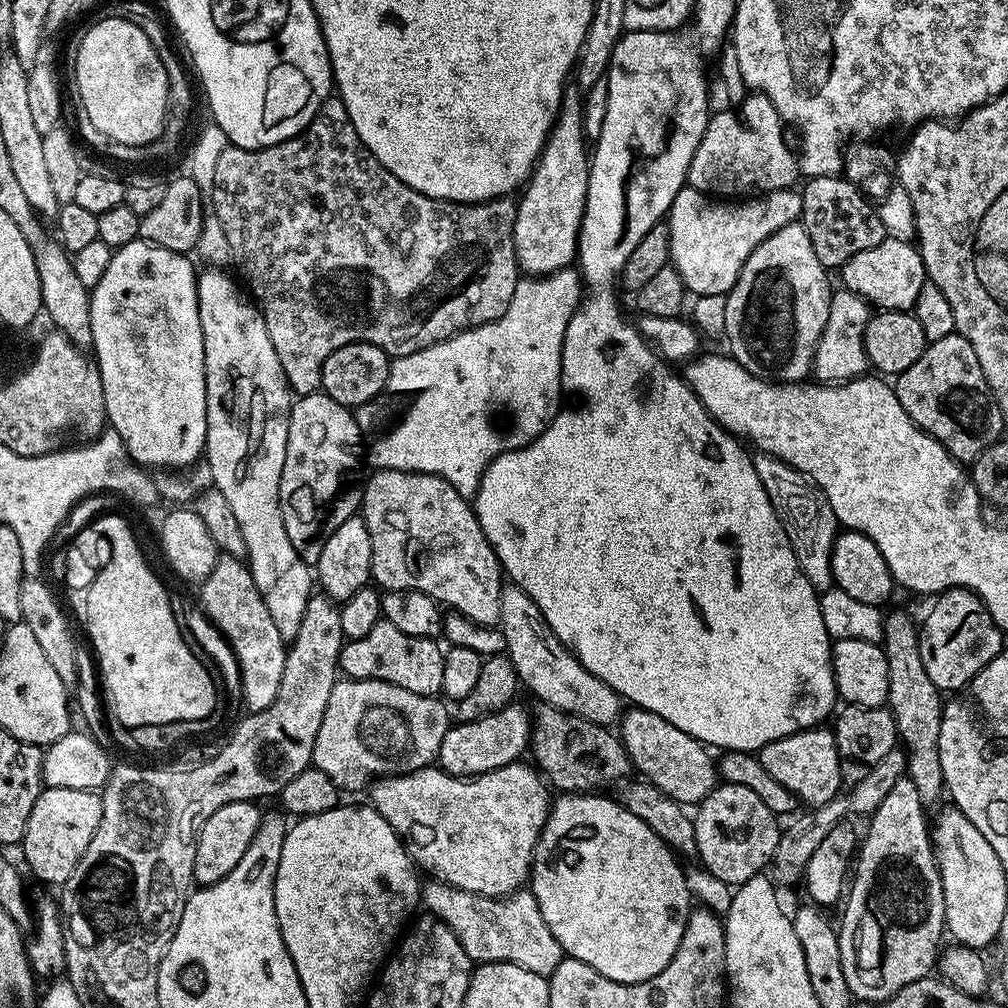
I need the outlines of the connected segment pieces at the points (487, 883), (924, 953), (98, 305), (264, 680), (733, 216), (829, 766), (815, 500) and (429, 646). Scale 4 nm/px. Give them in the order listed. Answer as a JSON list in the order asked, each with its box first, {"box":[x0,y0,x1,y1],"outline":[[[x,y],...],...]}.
[{"box":[370,762,550,898],"outline":[[[517,762],[514,764],[507,764],[493,772],[487,772],[481,776],[451,776],[450,773],[445,772],[439,766],[429,766],[427,768],[419,768],[417,772],[403,772],[400,776],[385,776],[377,779],[371,785],[370,793],[372,792],[372,800],[370,800],[371,807],[376,809],[376,814],[384,819],[385,824],[391,826],[393,832],[400,837],[403,847],[407,848],[408,855],[413,861],[429,877],[441,880],[443,884],[454,886],[458,890],[466,890],[473,892],[479,896],[495,896],[497,898],[502,896],[511,896],[517,890],[523,889],[529,883],[532,874],[532,859],[534,858],[534,850],[538,838],[544,829],[544,823],[548,817],[548,810],[550,807],[550,788],[542,779],[541,773],[535,767],[529,766],[527,768],[524,762]]]},{"box":[838,778,945,1001],"outline":[[[907,778],[894,782],[890,794],[882,798],[882,806],[867,821],[868,833],[863,833],[862,839],[858,844],[858,855],[854,860],[854,871],[852,876],[852,889],[847,889],[844,904],[844,917],[838,920],[838,935],[840,938],[840,949],[842,950],[842,974],[846,974],[846,986],[850,986],[853,997],[857,1001],[861,1000],[889,1000],[902,986],[910,986],[910,982],[921,980],[922,977],[929,975],[938,964],[938,947],[936,943],[940,940],[940,935],[945,935],[944,926],[944,891],[942,890],[942,878],[940,877],[940,868],[936,865],[936,854],[932,846],[932,837],[930,835],[930,820],[924,817],[926,805],[920,800],[921,792],[914,787],[914,782]]]},{"box":[90,238,208,470],"outline":[[[143,238],[117,248],[110,258],[110,266],[106,266],[106,274],[102,274],[102,282],[98,282],[98,286],[94,289],[94,302],[90,306],[92,348],[96,367],[99,368],[102,378],[104,414],[107,423],[118,434],[118,438],[122,438],[130,458],[136,464],[149,470],[188,470],[205,455],[204,443],[208,431],[206,430],[204,335],[202,334],[202,318],[199,314],[198,290],[196,289],[198,272],[197,269],[192,269],[192,264],[188,259],[189,257],[185,253],[166,250],[157,244],[149,244]]]},{"box":[198,555,288,712],"outline":[[[221,555],[214,570],[199,585],[198,603],[205,616],[216,625],[227,640],[240,667],[240,694],[248,712],[261,712],[278,698],[278,686],[282,686],[282,670],[286,666],[288,649],[278,626],[262,602],[262,594],[254,582],[247,563],[238,556]]]},{"box":[666,186,801,297],"outline":[[[686,186],[674,198],[666,217],[671,267],[682,274],[685,289],[697,297],[726,294],[740,277],[742,266],[752,251],[766,238],[782,230],[782,226],[797,223],[801,214],[800,192],[792,188],[729,202]]]},{"box":[758,726,842,809],"outline":[[[817,726],[804,732],[795,732],[786,738],[771,740],[758,753],[761,766],[776,782],[796,796],[801,805],[809,809],[830,802],[842,791],[840,759],[836,745],[836,733],[831,727]]]},{"box":[752,455,838,593],"outline":[[[757,455],[752,465],[754,470],[758,470],[758,478],[762,478],[762,486],[766,486],[766,494],[786,530],[786,538],[790,538],[790,546],[794,550],[794,558],[798,558],[802,574],[806,574],[810,586],[814,586],[817,593],[827,592],[834,584],[832,547],[836,545],[838,525],[826,494],[822,494],[814,481],[773,456]]]},{"box":[339,618,445,697],"outline":[[[381,618],[368,636],[345,643],[344,649],[340,651],[339,671],[350,680],[381,680],[406,690],[414,690],[414,694],[439,697],[442,693],[445,649],[439,648],[436,643],[432,638],[402,634],[398,626]]]}]

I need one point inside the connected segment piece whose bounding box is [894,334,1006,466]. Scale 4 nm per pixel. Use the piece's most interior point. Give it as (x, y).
(947, 396)

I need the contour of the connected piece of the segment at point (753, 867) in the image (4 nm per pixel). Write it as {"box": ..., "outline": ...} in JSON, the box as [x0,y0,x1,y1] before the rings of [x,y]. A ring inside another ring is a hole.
{"box":[694,782,782,886],"outline":[[[725,782],[717,783],[716,789],[694,808],[696,856],[699,863],[722,882],[733,886],[745,884],[750,878],[761,875],[771,865],[772,855],[778,846],[782,831],[782,824],[779,822],[781,821],[778,816],[762,802],[758,794],[754,794],[754,790]]]}

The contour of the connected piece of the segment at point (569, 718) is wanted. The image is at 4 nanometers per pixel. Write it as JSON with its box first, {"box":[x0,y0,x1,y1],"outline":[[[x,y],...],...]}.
{"box":[530,706,633,794],"outline":[[[540,706],[537,709],[532,722],[530,756],[536,759],[535,767],[543,773],[553,789],[560,788],[556,790],[564,794],[592,794],[597,790],[608,790],[604,788],[610,787],[611,784],[619,785],[633,771],[632,760],[626,754],[624,745],[615,731],[609,730],[603,724],[595,724],[557,708]]]}

